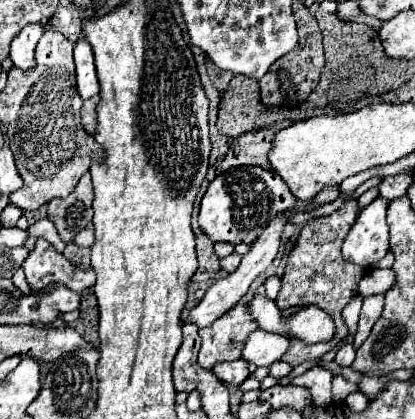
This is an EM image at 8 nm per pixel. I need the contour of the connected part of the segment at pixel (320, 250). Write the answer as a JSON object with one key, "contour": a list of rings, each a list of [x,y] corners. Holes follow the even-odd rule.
{"contour":[[[350,199],[338,211],[334,211],[326,217],[318,217],[318,219],[308,221],[302,227],[296,245],[288,253],[288,263],[286,263],[286,269],[284,269],[284,275],[282,275],[282,287],[280,287],[276,305],[280,309],[288,309],[288,307],[294,307],[294,305],[296,307],[316,305],[316,307],[324,309],[336,323],[336,339],[330,341],[330,343],[307,345],[295,337],[289,337],[290,349],[286,351],[282,361],[290,363],[292,367],[296,367],[304,361],[310,361],[310,359],[320,359],[326,351],[330,351],[334,345],[338,345],[348,335],[348,327],[342,319],[342,309],[346,307],[346,303],[350,303],[352,297],[358,295],[358,281],[362,279],[364,271],[358,265],[348,263],[348,261],[342,259],[340,245],[342,245],[348,229],[352,227],[356,215],[358,215],[356,201]],[[354,285],[356,285],[356,291],[354,291]]]}

